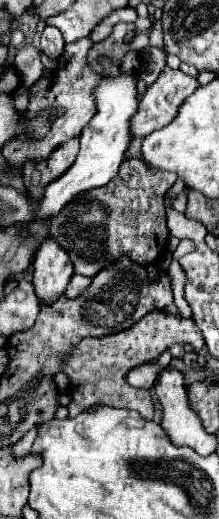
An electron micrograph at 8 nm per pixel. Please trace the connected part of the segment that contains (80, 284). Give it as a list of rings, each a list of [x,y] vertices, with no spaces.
[[[73,275],[71,277],[71,281],[69,281],[69,285],[67,285],[67,291],[65,291],[65,295],[67,297],[77,297],[85,287],[89,285],[89,277],[83,277],[83,275]]]

